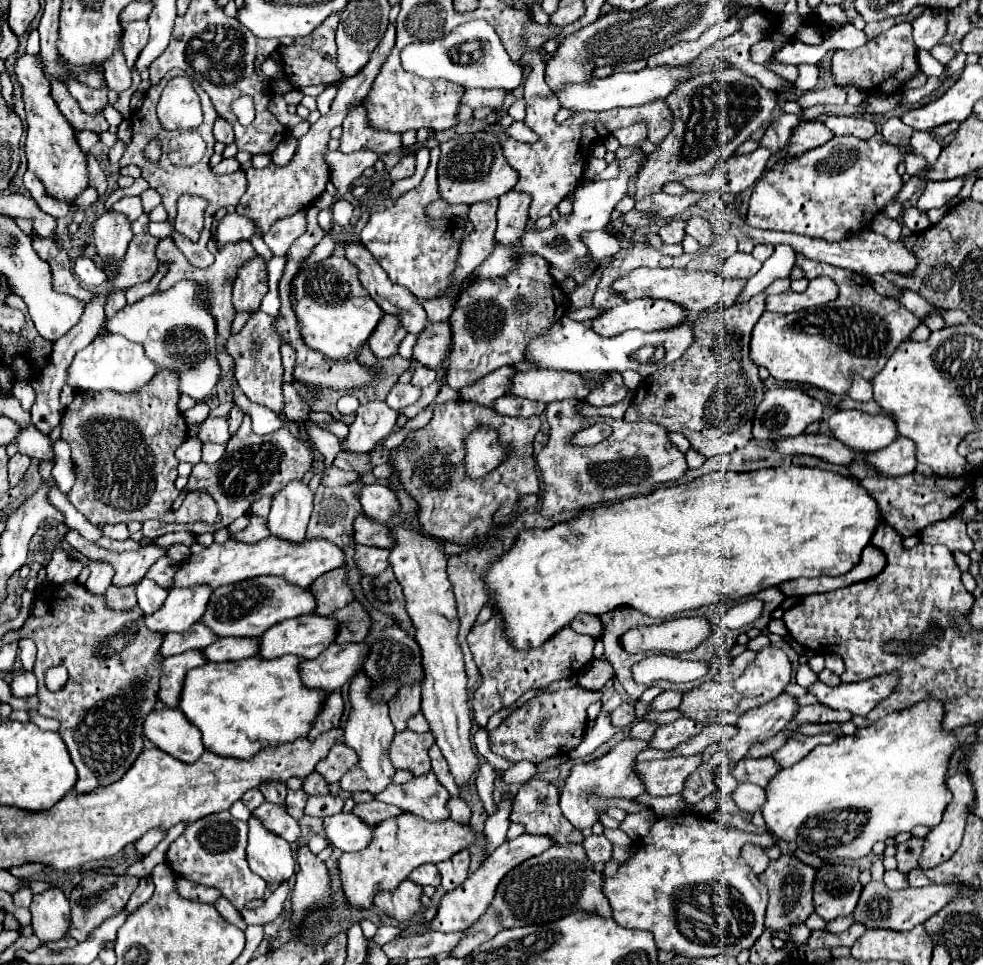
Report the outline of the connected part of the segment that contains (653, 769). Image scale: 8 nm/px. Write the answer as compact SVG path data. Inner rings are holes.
M702 754L692 756L672 756L664 760L640 762L638 772L646 784L650 796L670 796L680 794L692 772L702 764Z

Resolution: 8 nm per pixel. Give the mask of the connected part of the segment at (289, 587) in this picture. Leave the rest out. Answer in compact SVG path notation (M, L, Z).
M258 576L216 588L202 620L220 638L224 636L260 638L274 624L280 624L282 620L296 618L314 610L316 610L316 598L312 598L310 588L300 588L282 576Z

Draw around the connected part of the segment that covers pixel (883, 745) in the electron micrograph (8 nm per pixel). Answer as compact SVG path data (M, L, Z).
M928 698L906 710L894 712L868 728L858 728L854 736L838 738L828 746L816 746L800 764L782 768L766 788L766 804L762 816L766 828L786 842L796 842L800 850L824 858L858 860L872 852L874 842L888 840L900 832L910 832L914 826L932 828L942 822L942 816L952 802L952 792L946 786L950 758L960 748L954 730L944 730L946 708L942 700Z

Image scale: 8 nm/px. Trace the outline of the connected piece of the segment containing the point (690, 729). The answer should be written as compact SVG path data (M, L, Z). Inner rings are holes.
M680 718L680 720L674 720L670 724L660 726L654 732L650 746L652 748L660 748L660 750L672 750L680 742L684 742L684 740L700 734L702 730L704 730L704 724L700 724L696 720L690 720L690 718Z

